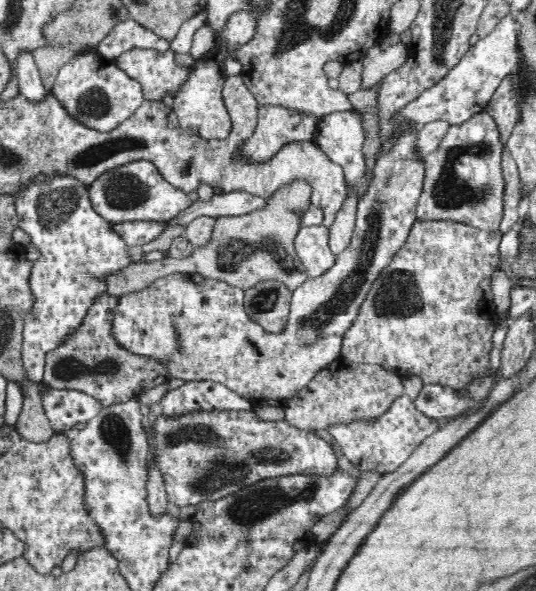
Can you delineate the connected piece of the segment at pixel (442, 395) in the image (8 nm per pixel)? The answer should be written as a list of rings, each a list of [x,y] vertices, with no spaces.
[[[498,323],[493,334],[493,350],[491,350],[491,360],[489,360],[491,368],[489,368],[487,376],[473,376],[473,380],[469,384],[465,384],[463,390],[455,390],[450,386],[441,386],[440,384],[423,384],[421,392],[414,400],[415,408],[435,421],[442,418],[453,420],[453,418],[459,418],[463,414],[475,414],[475,411],[482,409],[484,402],[488,399],[488,394],[499,378],[497,370],[500,368],[500,348],[503,346],[507,333],[508,326]]]

